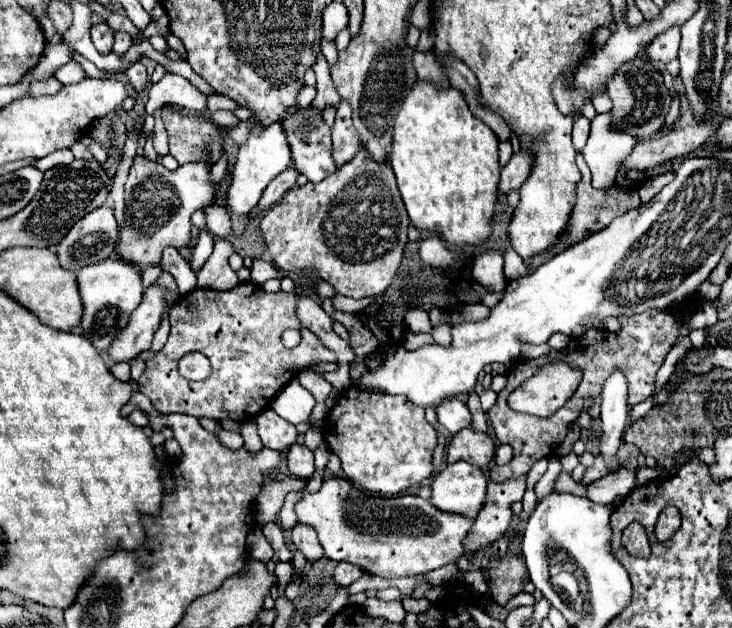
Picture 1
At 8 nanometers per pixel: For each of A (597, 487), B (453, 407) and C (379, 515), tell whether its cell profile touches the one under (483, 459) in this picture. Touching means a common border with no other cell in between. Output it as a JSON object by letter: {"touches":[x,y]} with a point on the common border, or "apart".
{"A":"apart","B":{"touches":[460,430]},"C":"apart"}

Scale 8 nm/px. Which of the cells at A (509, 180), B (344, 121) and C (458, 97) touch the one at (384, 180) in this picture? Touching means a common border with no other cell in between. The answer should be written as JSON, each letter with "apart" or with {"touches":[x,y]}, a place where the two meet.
{"A":"apart","B":{"touches":[349,160]},"C":{"touches":[399,191]}}

